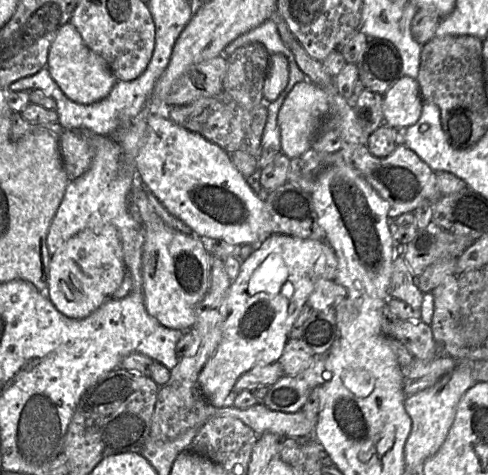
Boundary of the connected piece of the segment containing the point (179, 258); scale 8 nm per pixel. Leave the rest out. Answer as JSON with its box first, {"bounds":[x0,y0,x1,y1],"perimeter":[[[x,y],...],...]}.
{"bounds":[131,185,211,331],"perimeter":[[[145,185],[131,188],[131,203],[138,207],[146,230],[142,257],[144,304],[147,312],[163,326],[189,331],[210,280],[211,253],[200,239],[176,231],[165,224],[149,203]]]}

